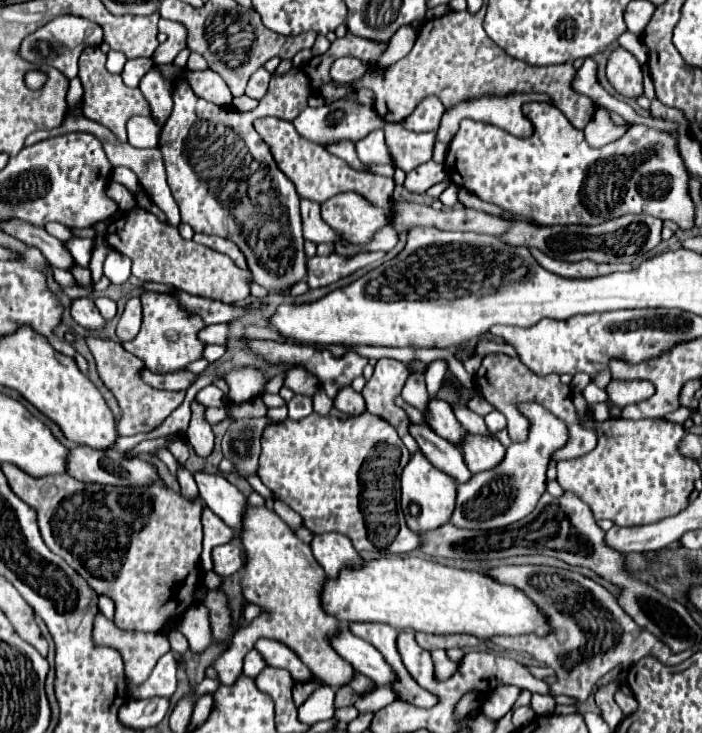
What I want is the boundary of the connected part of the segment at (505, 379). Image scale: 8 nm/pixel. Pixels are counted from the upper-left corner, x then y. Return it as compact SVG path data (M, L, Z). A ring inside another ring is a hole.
M493 353L493 355L483 357L483 363L475 375L475 387L479 389L481 397L485 397L497 411L501 411L507 417L507 431L509 431L509 437L513 443L521 443L521 439L525 439L525 435L529 435L529 419L525 419L525 415L521 415L519 405L521 403L541 403L547 411L553 411L553 415L557 415L569 427L569 443L553 453L553 461L573 459L573 457L589 453L595 447L595 433L585 431L579 425L579 419L575 417L577 415L575 407L571 401L571 387L565 387L557 373L547 375L547 377L533 375L533 371L529 371L519 359L509 357L505 353Z

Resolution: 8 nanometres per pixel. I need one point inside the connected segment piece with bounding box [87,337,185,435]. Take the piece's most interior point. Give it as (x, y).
(143, 408)

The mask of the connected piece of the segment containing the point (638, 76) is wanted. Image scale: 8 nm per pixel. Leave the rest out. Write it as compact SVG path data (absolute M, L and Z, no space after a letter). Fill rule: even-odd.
M623 47L615 49L607 61L607 79L623 97L637 97L643 93L643 73L639 61Z

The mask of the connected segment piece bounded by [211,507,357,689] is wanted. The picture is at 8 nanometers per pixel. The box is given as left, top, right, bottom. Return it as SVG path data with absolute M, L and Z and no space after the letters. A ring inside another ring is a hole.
M249 507L249 515L243 517L241 541L247 555L245 573L241 579L243 595L245 601L261 605L263 615L253 619L245 629L239 629L233 635L231 645L225 647L215 659L211 667L217 671L219 681L223 685L233 685L241 673L245 653L253 649L259 637L269 637L287 643L311 669L311 673L323 683L331 685L333 689L349 685L357 671L351 663L345 663L341 655L333 651L333 647L329 647L329 635L333 635L333 631L339 631L341 623L327 615L321 607L321 591L327 575L315 561L309 545L299 541L295 533L265 507Z

